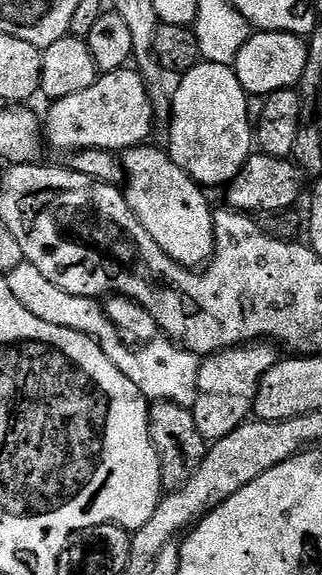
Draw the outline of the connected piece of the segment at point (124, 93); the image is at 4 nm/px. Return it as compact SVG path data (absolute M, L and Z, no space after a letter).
M126 66L98 75L95 86L87 86L71 98L59 98L48 105L49 113L44 113L43 128L53 139L57 148L68 154L82 148L98 148L114 154L124 153L126 148L144 145L145 140L155 132L153 122L153 99L149 96L149 85L140 72Z

